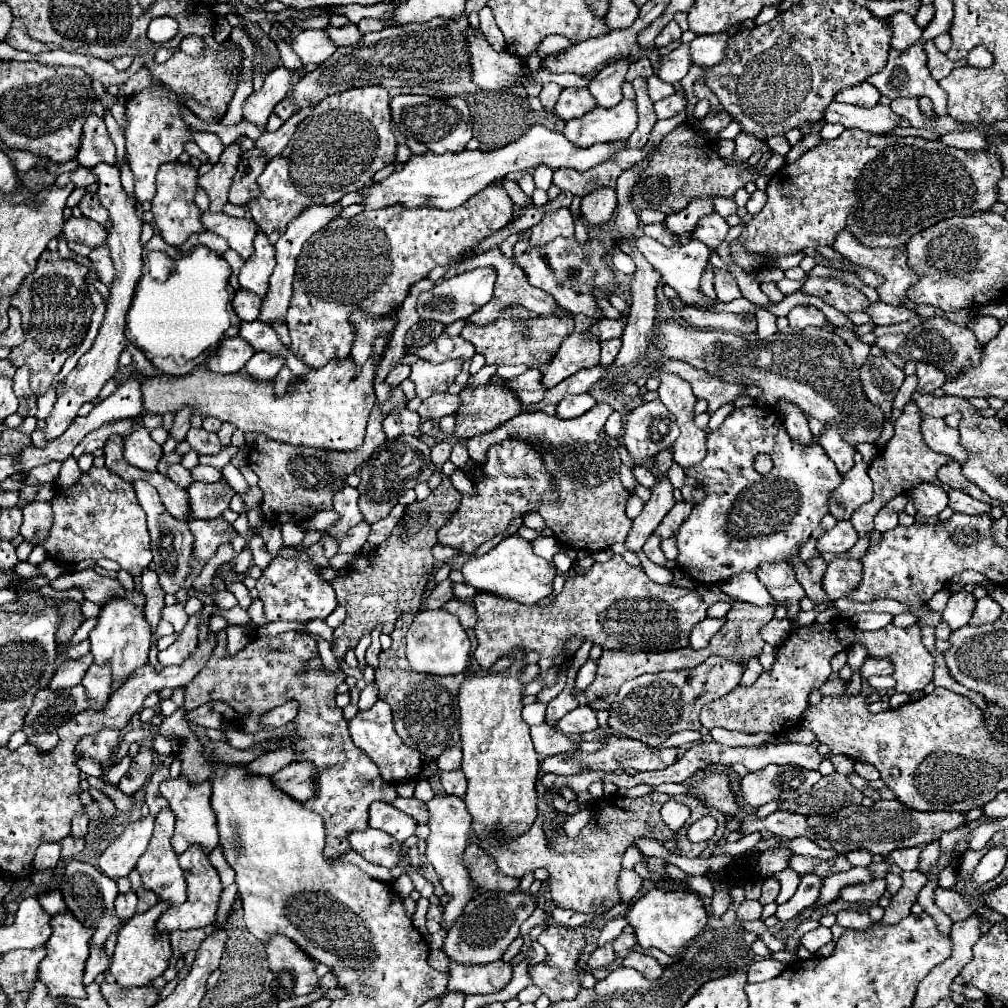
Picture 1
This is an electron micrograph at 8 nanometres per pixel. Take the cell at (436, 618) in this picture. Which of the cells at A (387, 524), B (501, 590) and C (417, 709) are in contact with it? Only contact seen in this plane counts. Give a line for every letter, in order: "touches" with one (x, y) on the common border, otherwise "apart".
A: apart
B: apart
C: touches (409, 663)

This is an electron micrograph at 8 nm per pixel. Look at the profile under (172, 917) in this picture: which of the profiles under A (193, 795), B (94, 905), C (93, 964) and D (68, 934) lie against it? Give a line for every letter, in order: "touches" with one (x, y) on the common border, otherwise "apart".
A: touches (194, 845)
B: apart
C: apart
D: apart

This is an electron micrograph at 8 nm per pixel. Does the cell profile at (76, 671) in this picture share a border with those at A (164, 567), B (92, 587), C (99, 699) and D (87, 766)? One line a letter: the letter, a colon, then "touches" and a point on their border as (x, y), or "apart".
A: apart
B: apart
C: touches (85, 673)
D: apart

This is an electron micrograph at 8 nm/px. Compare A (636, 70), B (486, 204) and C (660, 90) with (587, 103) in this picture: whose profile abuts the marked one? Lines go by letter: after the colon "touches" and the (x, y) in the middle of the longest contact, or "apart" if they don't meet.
A: apart
B: apart
C: apart

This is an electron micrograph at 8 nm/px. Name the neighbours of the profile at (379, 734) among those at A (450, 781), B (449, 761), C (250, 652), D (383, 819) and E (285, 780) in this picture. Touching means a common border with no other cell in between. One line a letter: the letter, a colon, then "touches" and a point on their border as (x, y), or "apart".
A: apart
B: apart
C: touches (368, 756)
D: apart
E: apart

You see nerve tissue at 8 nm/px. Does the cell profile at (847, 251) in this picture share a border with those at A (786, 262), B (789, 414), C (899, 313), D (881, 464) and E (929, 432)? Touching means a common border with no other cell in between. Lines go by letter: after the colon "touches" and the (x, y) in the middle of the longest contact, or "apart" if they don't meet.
A: apart
B: apart
C: touches (890, 304)
D: apart
E: apart

